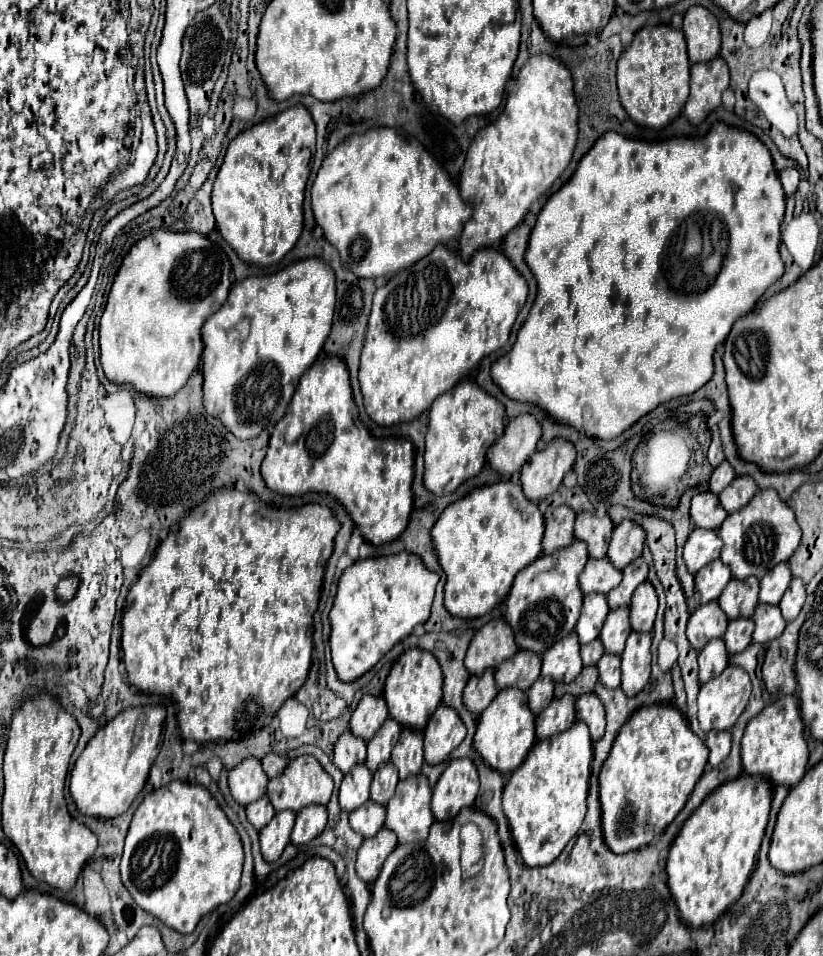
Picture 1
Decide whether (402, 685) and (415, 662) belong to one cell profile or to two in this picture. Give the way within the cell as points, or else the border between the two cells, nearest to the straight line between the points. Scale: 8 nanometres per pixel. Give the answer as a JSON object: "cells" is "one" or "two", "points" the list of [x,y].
{"cells":"one","points":[[407,673]]}

